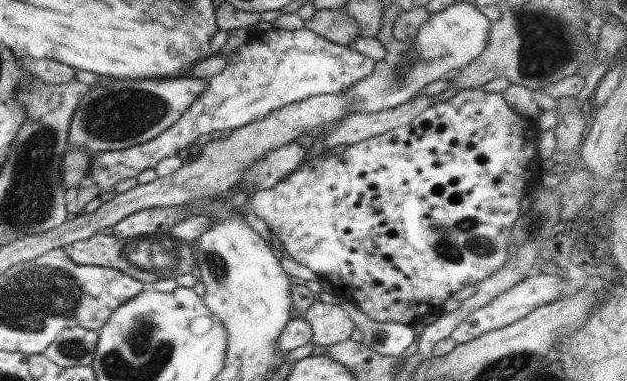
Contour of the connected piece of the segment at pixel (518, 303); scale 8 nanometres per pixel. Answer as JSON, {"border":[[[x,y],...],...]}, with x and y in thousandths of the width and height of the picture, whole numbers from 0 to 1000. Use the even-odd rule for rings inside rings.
{"border":[[[850,717],[841,730],[836,730],[831,740],[826,740],[820,753],[796,769],[778,801],[759,811],[748,822],[734,845],[734,853],[727,856],[718,885],[729,903],[740,903],[759,885],[764,885],[778,866],[789,866],[807,858],[834,832],[839,832],[844,822],[848,822],[856,806],[880,795],[893,780],[898,751],[901,748],[901,732],[896,724],[876,722],[866,717]]]}

